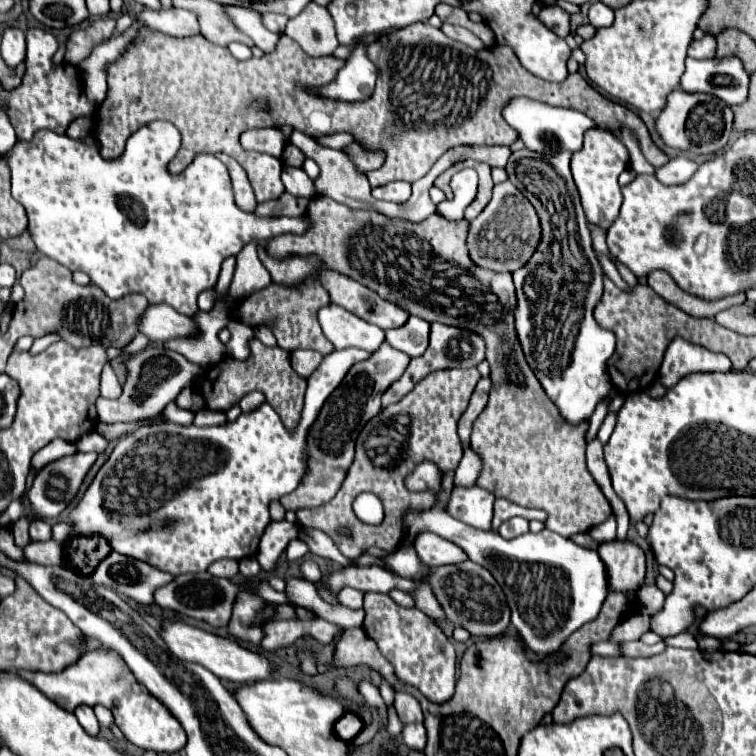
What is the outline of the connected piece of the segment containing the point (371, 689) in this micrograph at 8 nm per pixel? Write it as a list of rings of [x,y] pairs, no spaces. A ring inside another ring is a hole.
[[[361,680],[361,682],[357,682],[357,686],[359,686],[359,692],[361,692],[363,698],[367,700],[367,704],[369,704],[369,706],[377,706],[384,726],[386,727],[387,706],[383,698],[381,698],[378,687],[373,686],[373,684],[371,684],[371,682],[367,682],[367,680]]]

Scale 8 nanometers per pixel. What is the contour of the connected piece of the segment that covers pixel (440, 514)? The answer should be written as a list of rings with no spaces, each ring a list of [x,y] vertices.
[[[439,508],[409,512],[405,518],[405,538],[395,550],[387,552],[372,547],[364,554],[383,558],[398,551],[405,545],[405,540],[413,540],[419,532],[435,532],[441,538],[455,542],[467,552],[469,560],[485,566],[493,574],[507,596],[513,628],[523,644],[535,654],[551,654],[561,650],[563,642],[567,642],[575,630],[597,618],[601,604],[609,594],[605,566],[597,552],[581,548],[551,530],[541,530],[539,534],[529,532],[507,540],[499,532],[477,530],[461,520],[455,520]]]

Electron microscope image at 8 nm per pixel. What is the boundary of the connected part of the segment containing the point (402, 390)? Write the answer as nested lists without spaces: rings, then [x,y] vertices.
[[[431,324],[431,336],[429,336],[429,346],[425,350],[423,356],[419,358],[411,358],[407,370],[403,372],[403,376],[383,394],[383,408],[387,408],[389,404],[399,402],[405,394],[409,394],[413,390],[413,386],[423,380],[427,374],[435,372],[435,370],[445,370],[445,368],[471,368],[477,366],[479,362],[485,360],[485,342],[481,336],[467,332],[467,330],[459,330],[453,326],[445,326],[445,324]]]

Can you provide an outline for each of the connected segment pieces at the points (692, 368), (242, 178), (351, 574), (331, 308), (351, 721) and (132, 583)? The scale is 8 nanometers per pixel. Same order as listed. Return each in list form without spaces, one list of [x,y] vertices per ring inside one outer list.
[[[675,338],[665,352],[665,360],[659,368],[657,380],[665,388],[671,388],[683,376],[693,372],[729,372],[729,370],[731,370],[731,360],[725,354],[711,352],[683,338]]]
[[[217,154],[217,158],[227,166],[229,174],[231,174],[231,184],[233,184],[233,194],[235,194],[237,206],[243,208],[243,204],[245,204],[247,208],[255,208],[257,200],[255,200],[255,194],[253,194],[253,188],[251,188],[251,182],[249,182],[245,170],[237,164],[237,160],[233,160],[227,154]]]
[[[379,566],[341,568],[341,570],[331,572],[327,578],[329,578],[329,586],[323,584],[319,588],[319,596],[331,604],[337,604],[337,594],[343,586],[351,586],[361,592],[381,592],[381,594],[389,594],[395,588],[407,594],[415,592],[415,582],[397,578]]]
[[[333,302],[319,310],[319,324],[325,338],[335,346],[335,350],[353,346],[375,352],[385,340],[385,332],[379,330],[379,326],[355,318],[355,314],[349,314],[343,310],[343,306],[335,306]]]
[[[345,714],[343,718],[337,720],[333,732],[335,732],[337,738],[341,738],[345,742],[351,742],[359,734],[361,728],[363,728],[363,722],[355,714]]]
[[[111,552],[91,574],[91,580],[95,584],[109,586],[139,604],[151,604],[153,590],[157,590],[171,578],[171,574],[159,572],[145,562],[131,560],[117,552]]]

